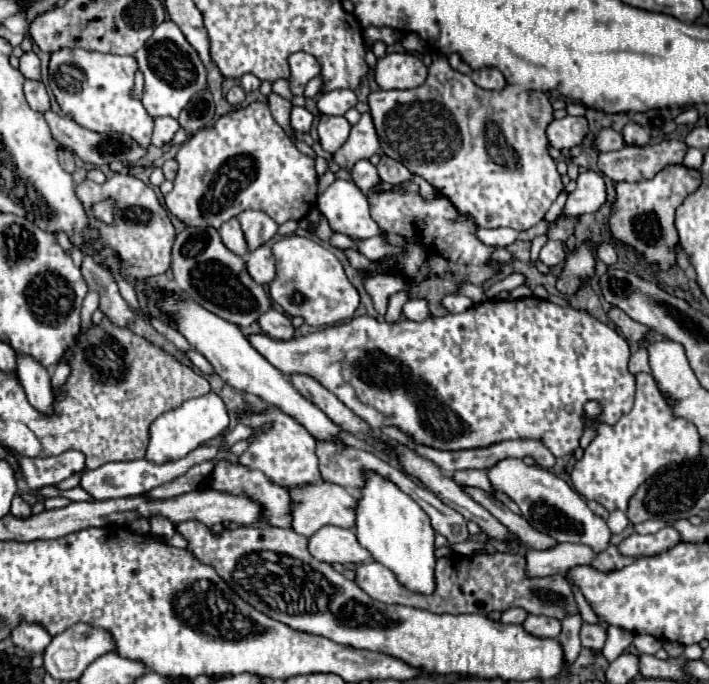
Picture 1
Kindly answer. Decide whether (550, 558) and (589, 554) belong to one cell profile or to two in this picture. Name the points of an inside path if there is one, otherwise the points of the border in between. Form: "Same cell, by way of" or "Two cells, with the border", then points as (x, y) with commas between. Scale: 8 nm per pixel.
Same cell, by way of (569, 553)

